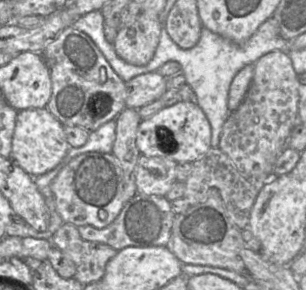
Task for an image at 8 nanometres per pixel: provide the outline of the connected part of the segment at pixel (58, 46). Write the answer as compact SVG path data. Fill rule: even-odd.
M72 25L46 44L41 55L49 69L51 97L46 109L60 123L95 131L126 108L125 82L114 72L92 39Z

